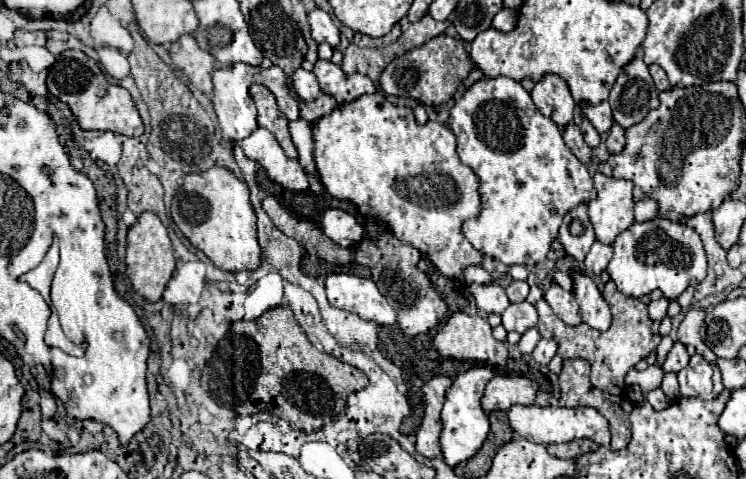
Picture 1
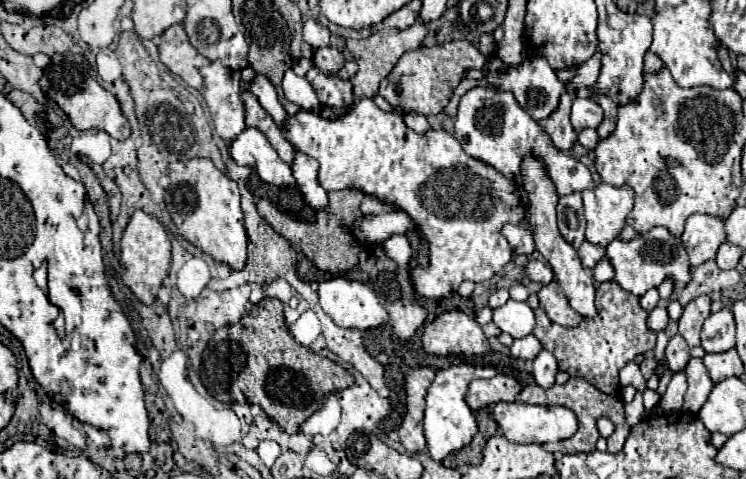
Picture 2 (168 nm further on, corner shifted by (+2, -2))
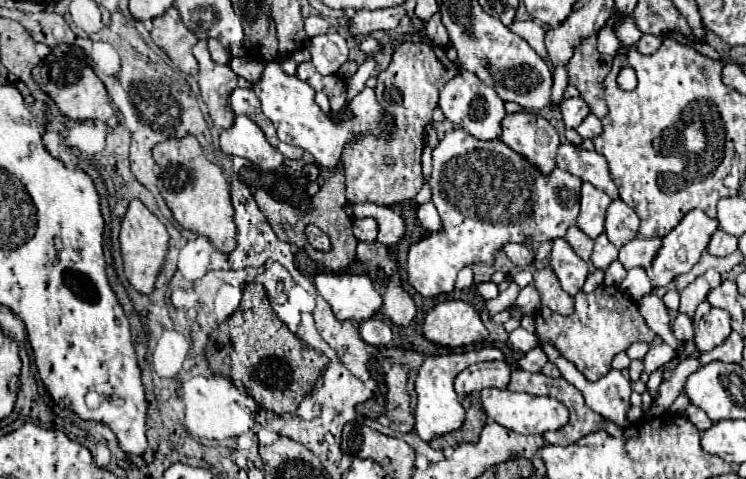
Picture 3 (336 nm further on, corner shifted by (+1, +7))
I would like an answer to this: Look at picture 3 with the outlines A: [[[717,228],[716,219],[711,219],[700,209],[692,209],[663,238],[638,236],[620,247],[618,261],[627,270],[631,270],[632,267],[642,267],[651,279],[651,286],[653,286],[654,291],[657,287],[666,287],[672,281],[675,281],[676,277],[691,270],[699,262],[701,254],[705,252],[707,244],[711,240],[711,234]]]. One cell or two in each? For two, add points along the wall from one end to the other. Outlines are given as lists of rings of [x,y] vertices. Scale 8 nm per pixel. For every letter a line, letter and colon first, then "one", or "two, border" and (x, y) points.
A: two, border (661, 238), (661, 244), (651, 258), (650, 264), (643, 269)

